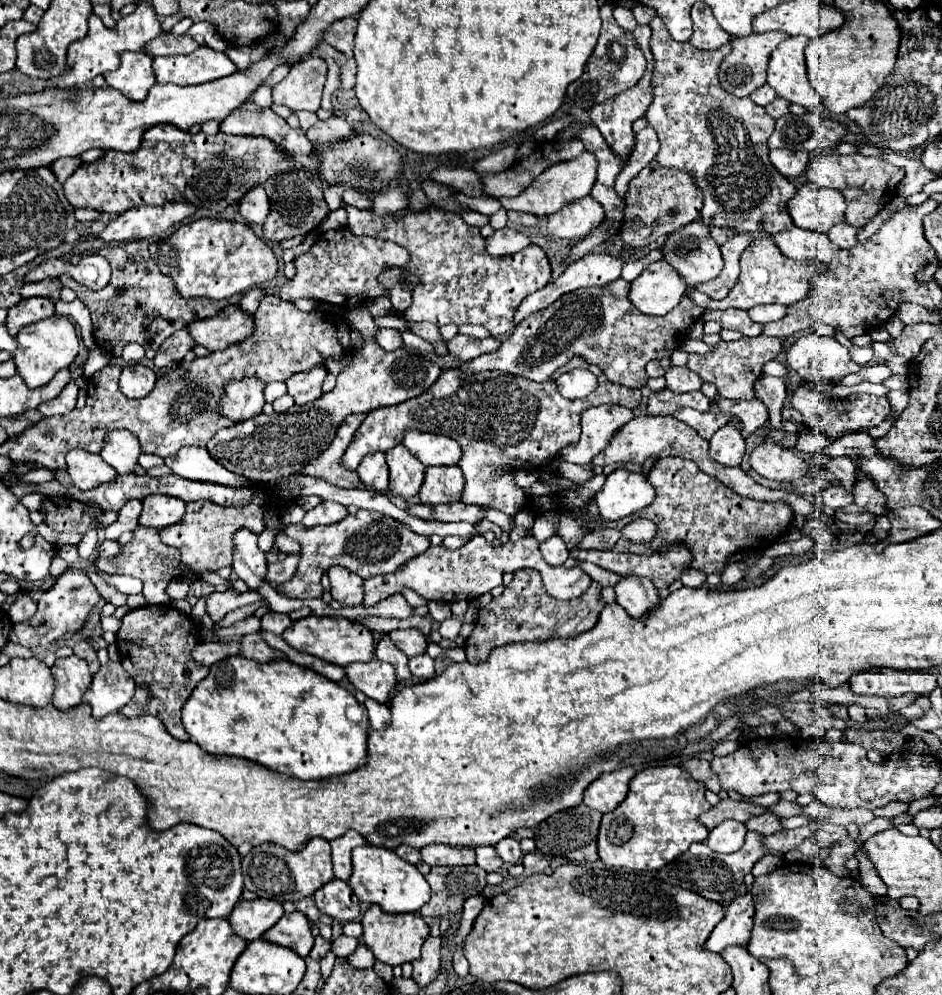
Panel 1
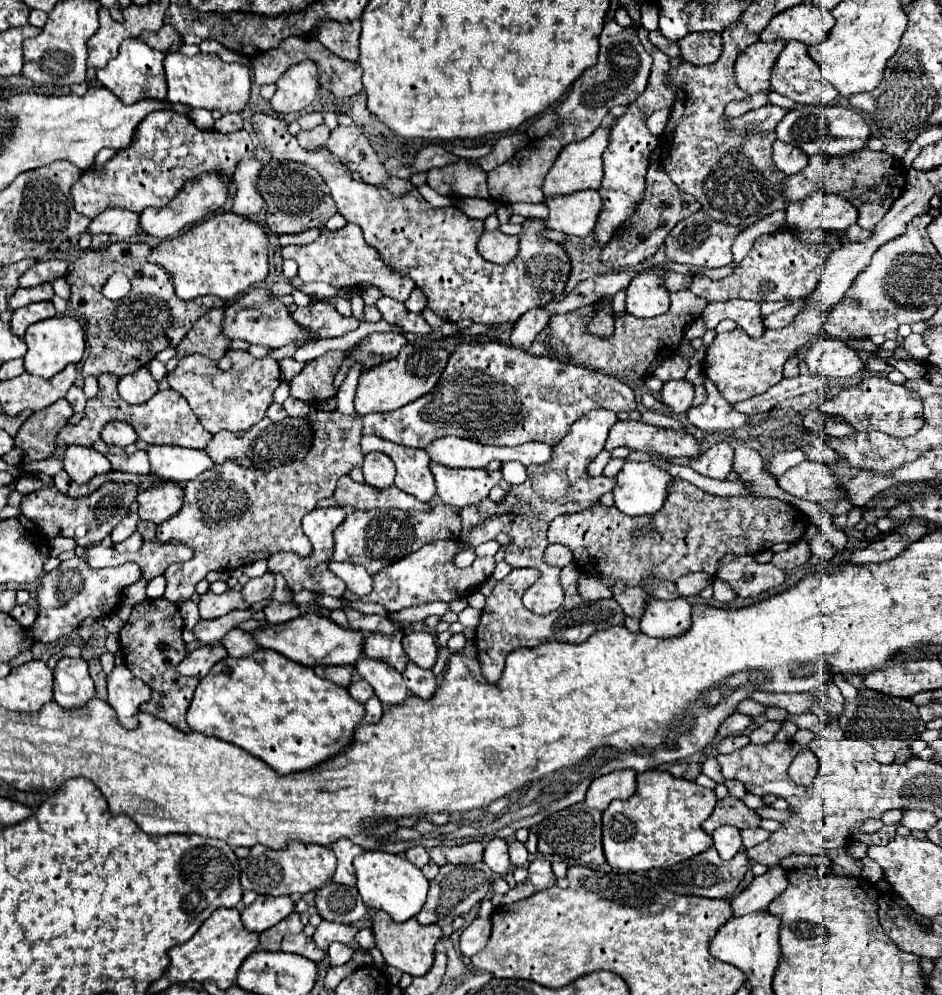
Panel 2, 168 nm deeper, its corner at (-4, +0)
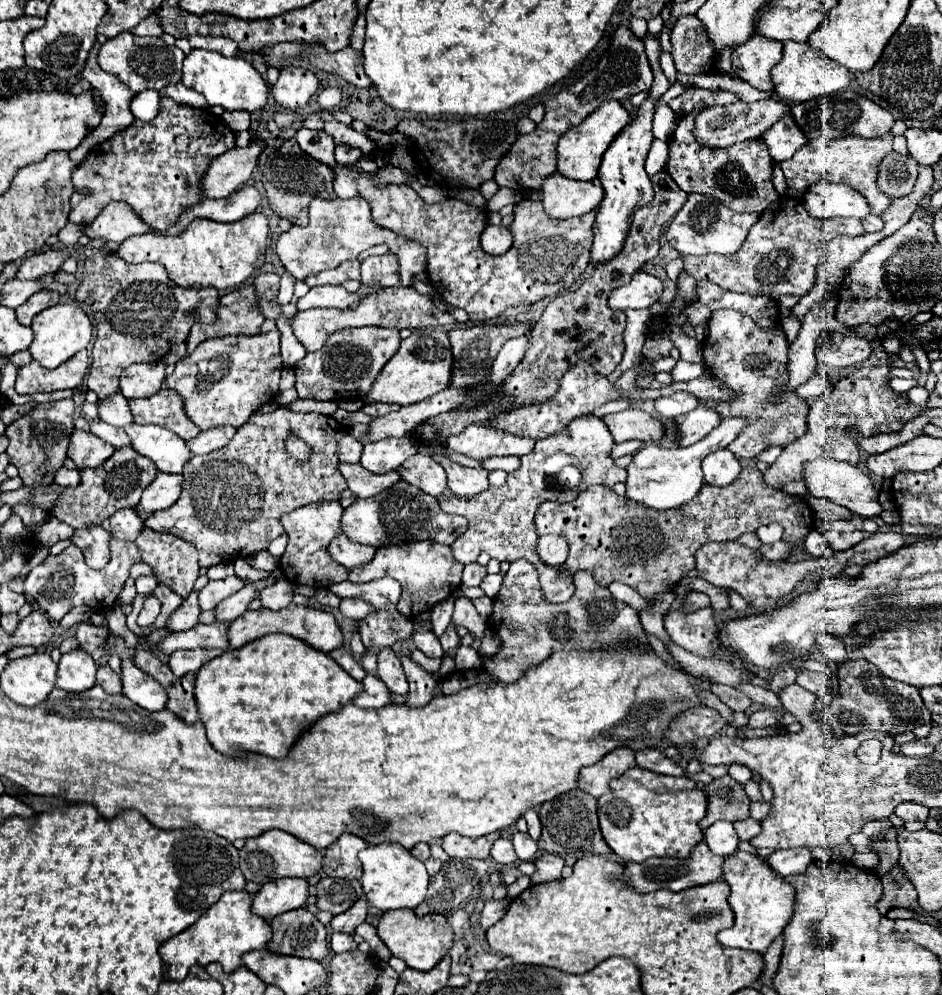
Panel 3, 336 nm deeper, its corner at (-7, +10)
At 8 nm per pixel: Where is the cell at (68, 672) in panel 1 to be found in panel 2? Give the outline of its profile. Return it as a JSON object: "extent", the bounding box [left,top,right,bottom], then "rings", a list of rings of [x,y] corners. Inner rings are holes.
{"extent":[53,658,97,710],"rings":[[[61,658],[53,670],[53,678],[53,700],[63,710],[81,708],[97,694],[83,658]]]}

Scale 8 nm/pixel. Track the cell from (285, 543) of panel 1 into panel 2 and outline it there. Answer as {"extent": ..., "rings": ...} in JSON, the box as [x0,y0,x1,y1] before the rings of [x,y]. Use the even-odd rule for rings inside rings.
{"extent":[157,410,364,606],"rings":[[[339,410],[313,412],[309,422],[313,426],[313,446],[299,462],[269,470],[241,468],[235,462],[225,462],[215,466],[213,472],[185,482],[183,508],[177,516],[157,526],[157,540],[181,542],[193,550],[193,558],[167,570],[165,600],[177,606],[189,600],[197,582],[209,570],[233,570],[269,558],[275,552],[293,552],[301,558],[309,554],[311,544],[301,532],[301,518],[315,508],[317,500],[329,498],[337,480],[353,468],[361,468],[364,459],[361,414],[343,414]]]}

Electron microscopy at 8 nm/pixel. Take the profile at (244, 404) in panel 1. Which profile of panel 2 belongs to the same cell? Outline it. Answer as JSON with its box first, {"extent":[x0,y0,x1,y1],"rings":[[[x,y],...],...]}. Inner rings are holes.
{"extent":[167,350,281,434],"rings":[[[243,350],[227,352],[227,356],[233,360],[233,368],[229,372],[217,370],[215,362],[201,354],[191,354],[181,358],[177,368],[167,374],[169,386],[187,398],[199,422],[211,434],[221,430],[249,430],[257,420],[265,418],[267,408],[273,404],[273,392],[281,384],[281,372],[275,360],[253,358]]]}

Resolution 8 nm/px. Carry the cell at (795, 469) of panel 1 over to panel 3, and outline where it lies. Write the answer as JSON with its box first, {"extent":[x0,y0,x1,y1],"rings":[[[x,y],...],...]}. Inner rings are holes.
{"extent":[804,458,882,518],"rings":[[[818,458],[804,468],[804,482],[808,484],[808,490],[816,498],[836,502],[860,518],[876,518],[882,514],[882,506],[878,502],[878,492],[874,490],[870,476],[858,466],[850,466],[846,462],[838,462],[838,460],[830,460],[830,458]]]}

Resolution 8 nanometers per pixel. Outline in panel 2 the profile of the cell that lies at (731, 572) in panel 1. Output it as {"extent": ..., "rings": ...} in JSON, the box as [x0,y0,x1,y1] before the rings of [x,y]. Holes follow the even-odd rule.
{"extent":[713,578,735,602],"rings":[[[715,578],[713,580],[713,588],[715,588],[715,600],[719,600],[719,602],[731,602],[733,598],[735,598],[735,594],[733,594],[733,590],[729,590],[729,586],[725,586],[725,582],[721,582],[719,578]]]}

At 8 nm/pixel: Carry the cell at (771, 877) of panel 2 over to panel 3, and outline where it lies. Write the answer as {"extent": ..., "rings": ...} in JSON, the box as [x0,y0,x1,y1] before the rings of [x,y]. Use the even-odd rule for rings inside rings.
{"extent":[766,848,812,876],"rings":[[[788,848],[788,850],[776,850],[766,860],[774,868],[774,872],[778,872],[780,876],[790,876],[790,874],[802,874],[812,862],[812,854],[808,848],[792,848],[792,850]]]}

